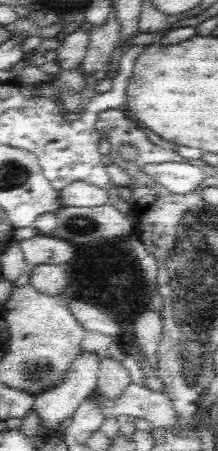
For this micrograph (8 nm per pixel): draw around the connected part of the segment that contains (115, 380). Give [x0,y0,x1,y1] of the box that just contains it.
[97,355,132,400]

